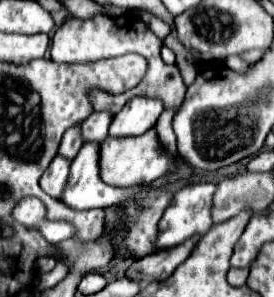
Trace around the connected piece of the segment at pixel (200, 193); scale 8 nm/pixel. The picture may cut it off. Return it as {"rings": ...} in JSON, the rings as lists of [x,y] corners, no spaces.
{"rings":[[[187,184],[185,188],[181,188],[175,196],[173,202],[169,204],[169,208],[165,210],[165,214],[159,220],[159,232],[157,232],[157,240],[155,240],[155,248],[153,252],[159,250],[169,250],[175,248],[179,244],[183,244],[185,240],[189,240],[191,236],[199,236],[205,234],[213,222],[211,222],[211,196],[215,192],[215,184]]]}

